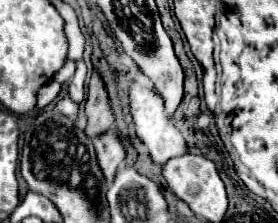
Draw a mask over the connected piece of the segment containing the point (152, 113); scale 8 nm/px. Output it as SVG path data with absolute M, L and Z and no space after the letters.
M132 82L128 88L130 94L130 112L134 118L134 126L136 126L136 134L142 138L142 142L148 146L150 156L156 164L166 164L170 158L176 156L184 156L188 154L188 144L184 140L184 136L180 134L180 130L172 124L172 120L166 116L164 112L164 102L158 94L150 92L148 88L142 88L138 82Z

